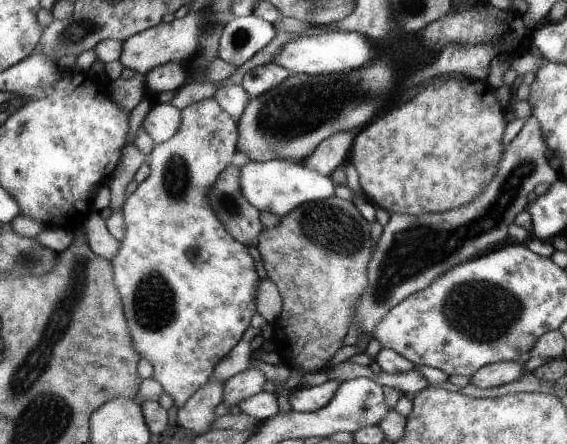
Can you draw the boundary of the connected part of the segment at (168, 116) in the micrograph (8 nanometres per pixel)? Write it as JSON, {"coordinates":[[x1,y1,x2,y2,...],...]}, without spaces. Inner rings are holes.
{"coordinates":[[153,102,141,126,157,145,170,140,170,137,174,136,181,127,180,123,180,109,174,107,171,102]]}

